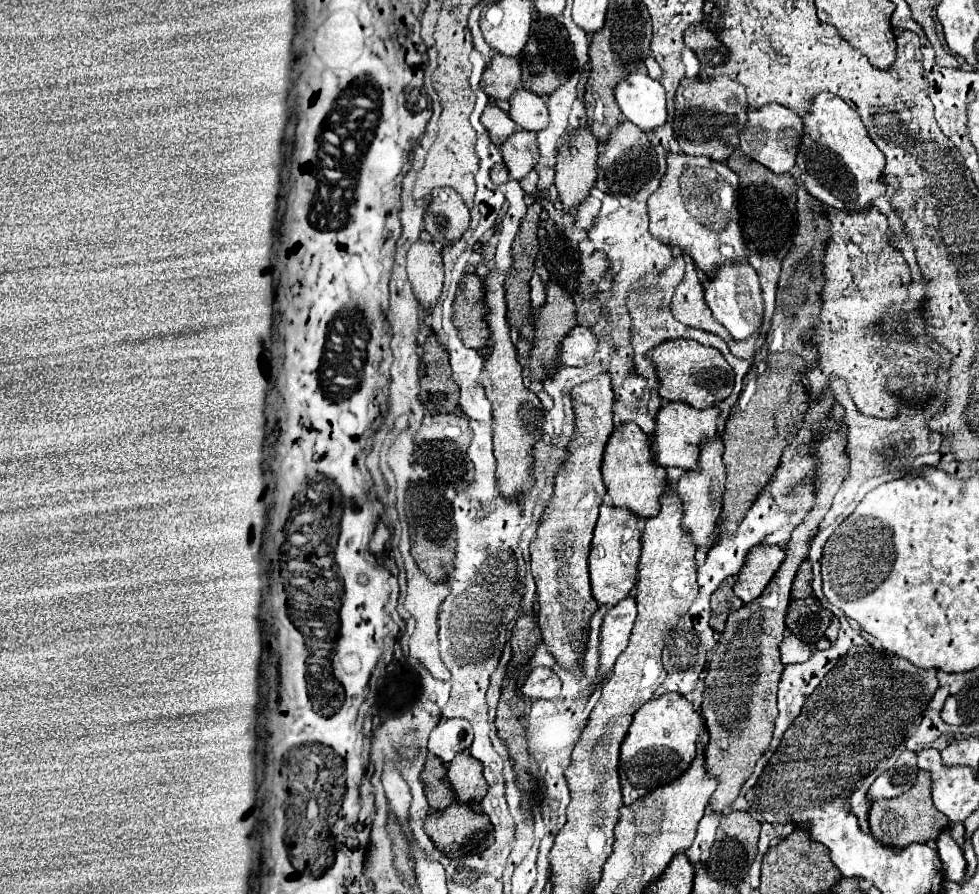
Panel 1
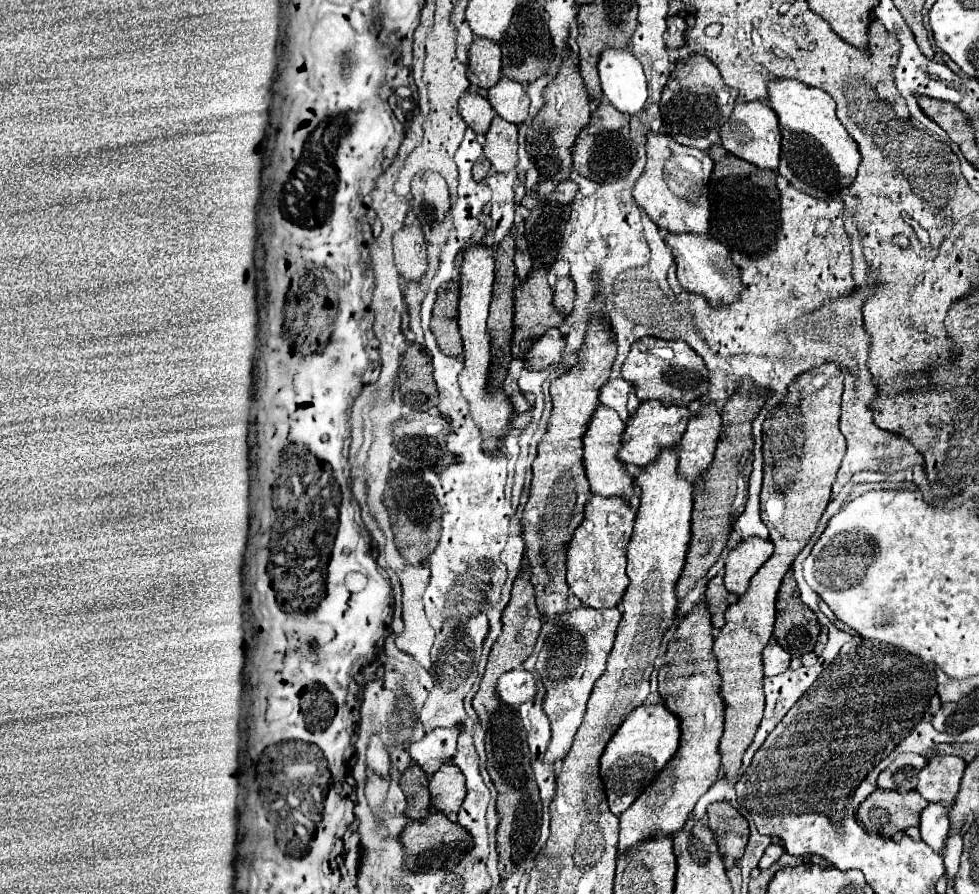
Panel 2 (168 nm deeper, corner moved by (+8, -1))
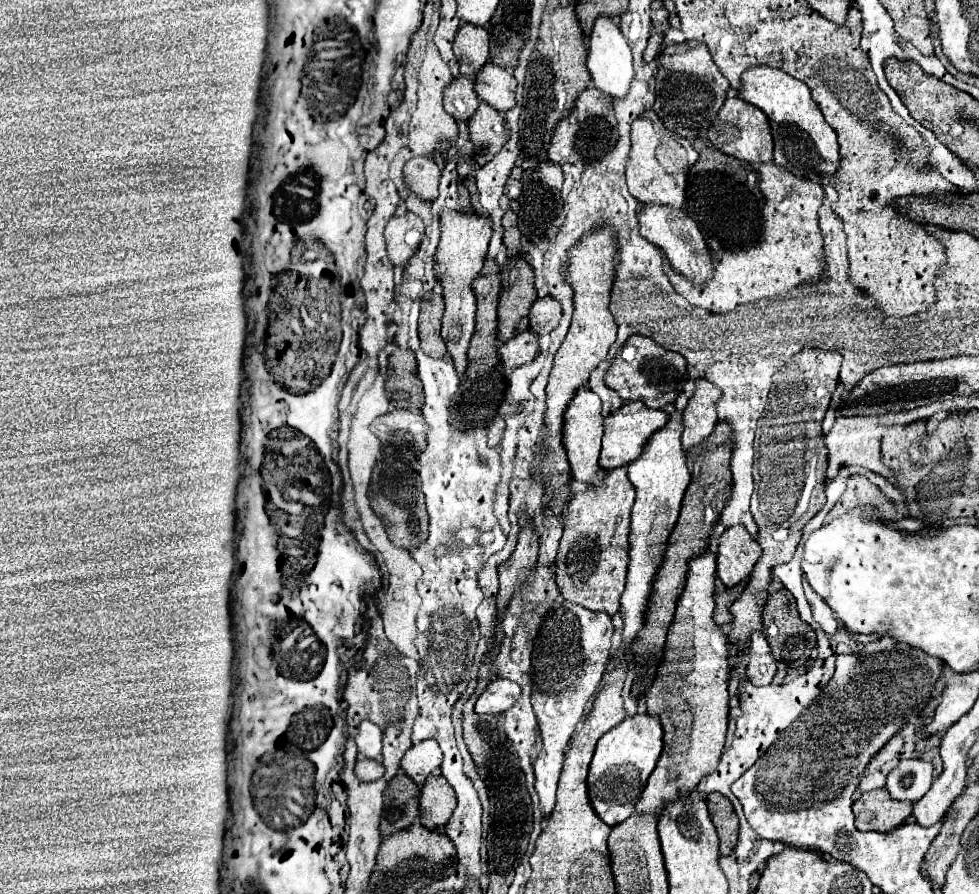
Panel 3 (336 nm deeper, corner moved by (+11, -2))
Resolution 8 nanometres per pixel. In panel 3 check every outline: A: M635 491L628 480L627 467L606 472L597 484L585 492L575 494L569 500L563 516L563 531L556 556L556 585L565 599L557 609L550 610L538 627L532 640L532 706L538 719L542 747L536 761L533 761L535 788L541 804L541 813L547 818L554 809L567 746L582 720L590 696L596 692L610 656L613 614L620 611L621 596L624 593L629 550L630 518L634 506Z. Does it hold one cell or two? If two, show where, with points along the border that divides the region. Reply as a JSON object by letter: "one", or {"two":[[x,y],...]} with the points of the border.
{"A":{"two":[[565,601],[572,601],[589,609],[605,611],[610,616]]}}

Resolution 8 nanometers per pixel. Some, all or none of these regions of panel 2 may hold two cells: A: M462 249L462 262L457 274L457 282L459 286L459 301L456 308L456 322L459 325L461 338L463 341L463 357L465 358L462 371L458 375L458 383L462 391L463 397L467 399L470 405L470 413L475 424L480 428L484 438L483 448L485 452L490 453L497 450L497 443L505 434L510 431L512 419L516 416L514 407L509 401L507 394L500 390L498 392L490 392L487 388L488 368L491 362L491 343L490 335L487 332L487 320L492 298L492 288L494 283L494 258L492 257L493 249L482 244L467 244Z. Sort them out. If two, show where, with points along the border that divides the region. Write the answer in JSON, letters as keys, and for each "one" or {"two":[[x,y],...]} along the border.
{"A":"one"}

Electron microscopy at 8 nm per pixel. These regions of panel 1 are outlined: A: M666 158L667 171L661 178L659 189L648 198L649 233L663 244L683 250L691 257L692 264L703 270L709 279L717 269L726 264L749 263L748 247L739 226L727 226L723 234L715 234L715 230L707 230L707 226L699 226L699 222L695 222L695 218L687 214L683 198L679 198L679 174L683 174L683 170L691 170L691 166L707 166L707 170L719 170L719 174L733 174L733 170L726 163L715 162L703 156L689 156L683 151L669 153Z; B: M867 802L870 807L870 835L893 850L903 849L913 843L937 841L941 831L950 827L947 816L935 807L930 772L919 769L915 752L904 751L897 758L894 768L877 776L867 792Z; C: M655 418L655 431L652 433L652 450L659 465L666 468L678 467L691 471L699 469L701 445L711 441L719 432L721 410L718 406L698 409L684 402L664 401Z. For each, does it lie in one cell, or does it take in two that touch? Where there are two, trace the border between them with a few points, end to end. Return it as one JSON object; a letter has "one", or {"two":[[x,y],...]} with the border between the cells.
{"A":"one","B":{"two":[[919,769],[912,785],[906,791],[894,797],[880,798],[869,806]]},"C":"one"}

